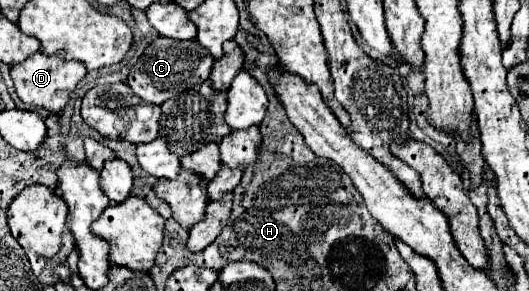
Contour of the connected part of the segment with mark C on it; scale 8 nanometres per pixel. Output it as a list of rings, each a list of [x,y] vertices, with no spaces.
[[[158,37],[146,47],[136,65],[130,69],[130,77],[126,83],[130,85],[134,95],[138,95],[142,101],[162,105],[180,91],[204,83],[212,73],[212,65],[214,65],[212,55],[196,39],[178,41],[178,39]]]

